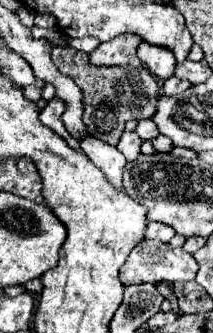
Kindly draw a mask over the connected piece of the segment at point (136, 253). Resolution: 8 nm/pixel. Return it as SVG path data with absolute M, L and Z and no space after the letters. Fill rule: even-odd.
M143 238L129 254L127 262L119 268L119 280L123 284L143 284L143 282L185 282L195 280L197 262L195 258L185 252L183 248L173 248L161 240L147 240Z

